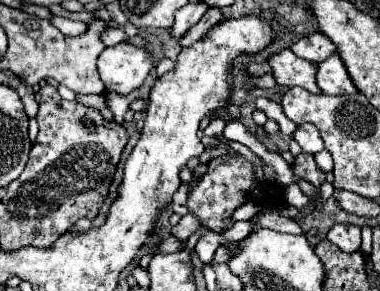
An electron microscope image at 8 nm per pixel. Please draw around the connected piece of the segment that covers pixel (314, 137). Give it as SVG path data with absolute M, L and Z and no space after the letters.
M304 123L304 125L298 125L292 139L300 145L302 153L318 153L324 149L324 143L320 139L320 131L316 131L316 127L312 127L312 123Z

